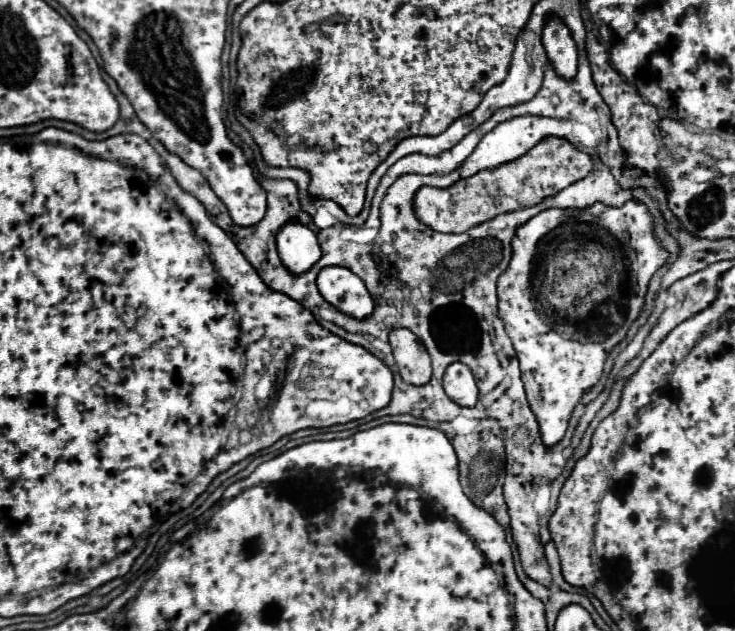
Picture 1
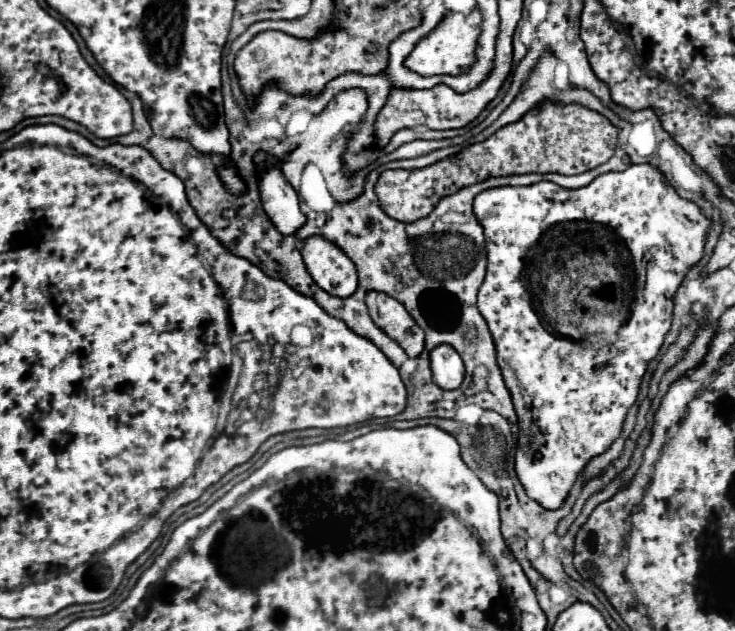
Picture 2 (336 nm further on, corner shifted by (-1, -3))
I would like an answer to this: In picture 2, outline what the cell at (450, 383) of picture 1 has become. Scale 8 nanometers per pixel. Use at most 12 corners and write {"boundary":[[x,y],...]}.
{"boundary":[[450,344],[430,352],[434,382],[456,390],[464,362]]}

